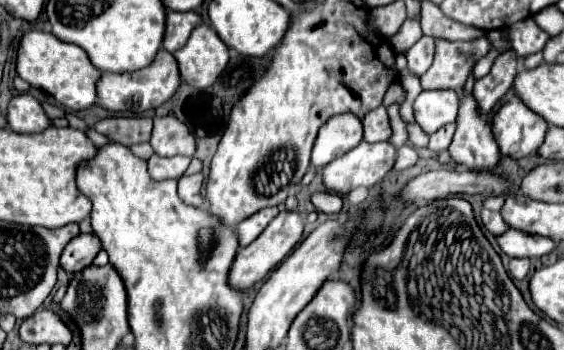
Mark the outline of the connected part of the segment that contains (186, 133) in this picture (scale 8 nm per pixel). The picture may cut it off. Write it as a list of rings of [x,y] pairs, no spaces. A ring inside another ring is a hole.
[[[175,115],[155,117],[151,147],[161,157],[173,157],[173,155],[193,157],[195,137],[191,135],[189,127],[185,127],[185,123],[181,123]]]

